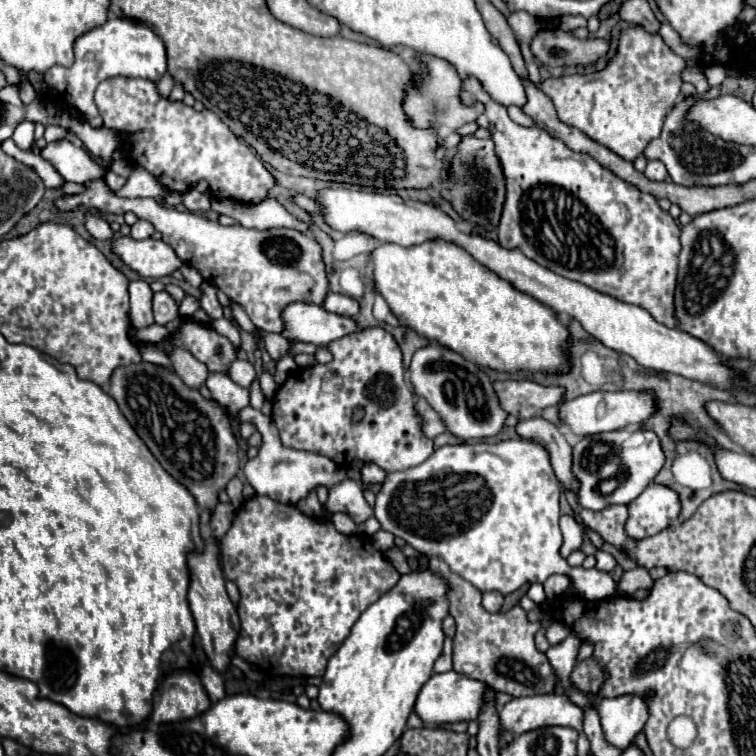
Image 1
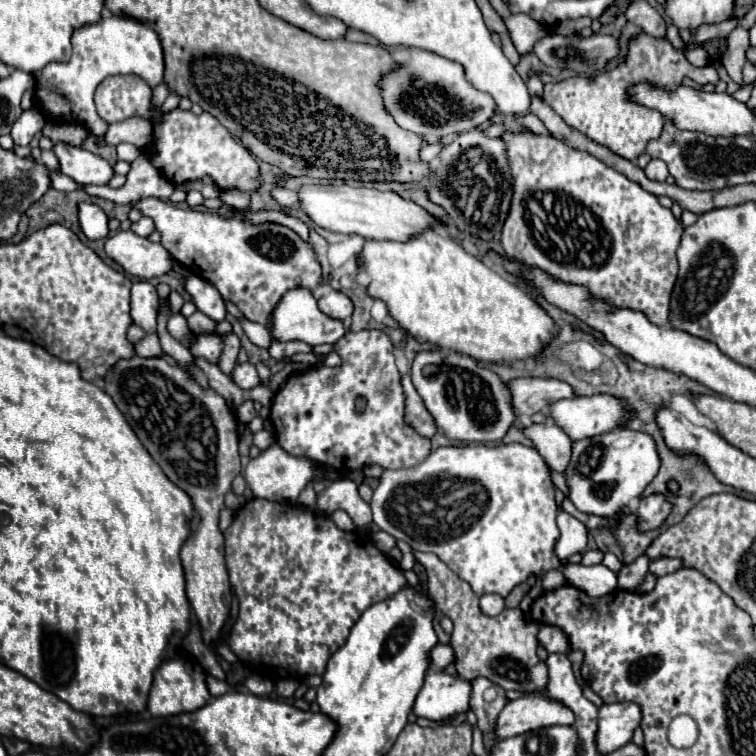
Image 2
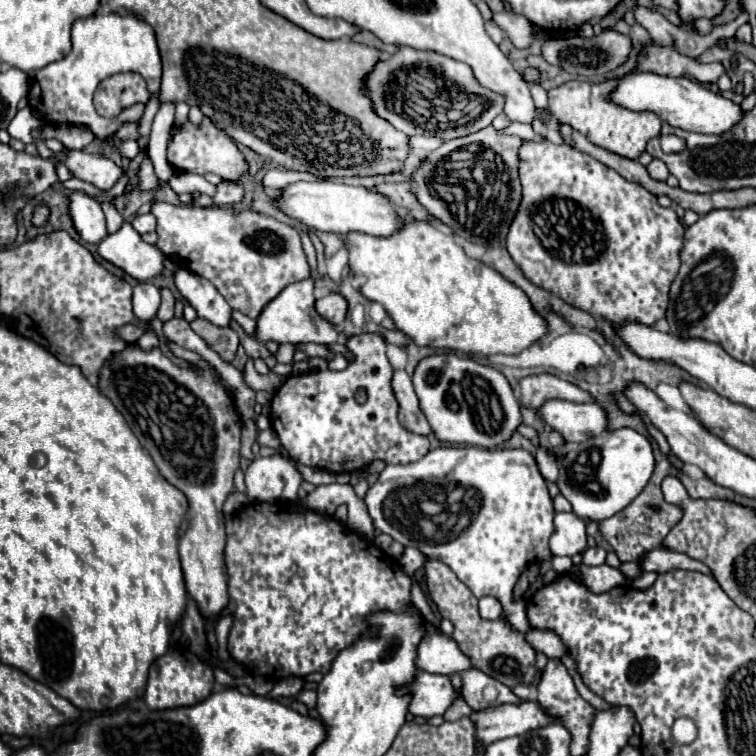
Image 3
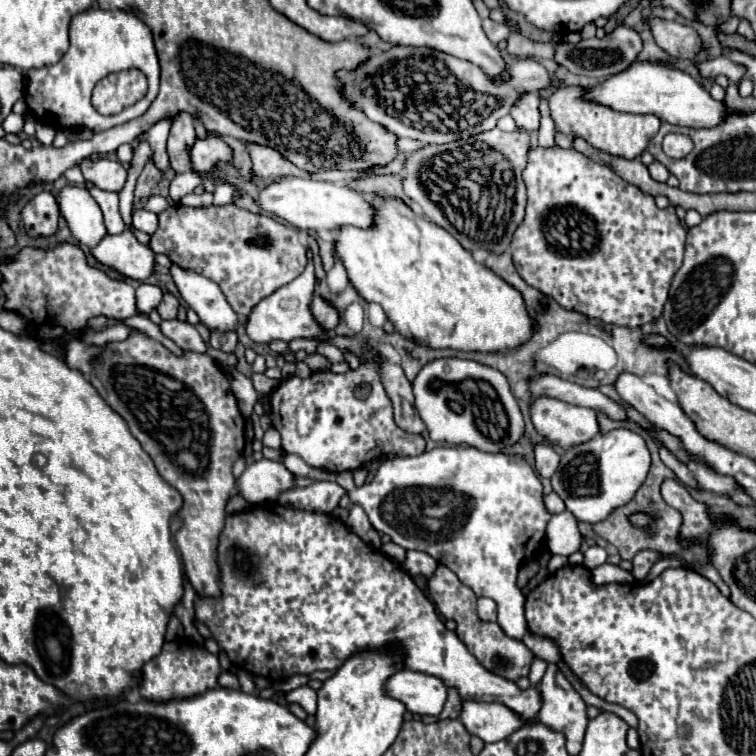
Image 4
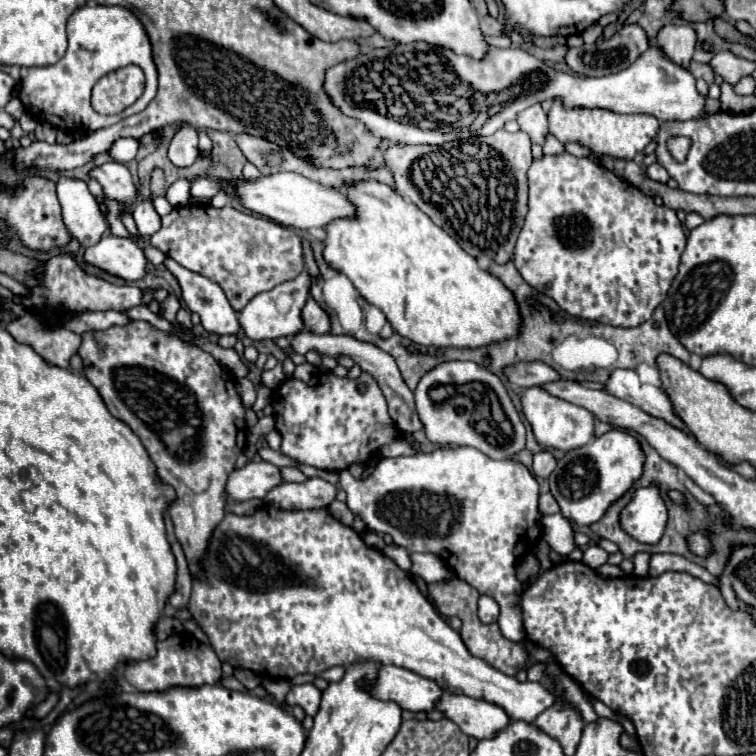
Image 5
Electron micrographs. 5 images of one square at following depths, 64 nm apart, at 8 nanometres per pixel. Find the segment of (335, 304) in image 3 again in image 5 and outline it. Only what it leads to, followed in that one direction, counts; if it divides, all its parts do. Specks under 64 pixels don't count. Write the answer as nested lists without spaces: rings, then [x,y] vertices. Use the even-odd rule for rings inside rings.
[[[308,298],[306,306],[302,308],[302,320],[306,330],[314,334],[326,334],[330,330],[330,318],[328,314],[314,302],[314,298]]]

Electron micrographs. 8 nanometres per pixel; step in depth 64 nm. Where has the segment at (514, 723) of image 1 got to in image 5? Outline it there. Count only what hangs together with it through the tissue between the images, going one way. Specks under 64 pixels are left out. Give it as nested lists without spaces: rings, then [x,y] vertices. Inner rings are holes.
[[[442,692],[434,708],[440,710],[448,720],[458,724],[464,734],[478,740],[492,738],[496,732],[504,730],[510,724],[508,714],[500,706],[462,694]]]

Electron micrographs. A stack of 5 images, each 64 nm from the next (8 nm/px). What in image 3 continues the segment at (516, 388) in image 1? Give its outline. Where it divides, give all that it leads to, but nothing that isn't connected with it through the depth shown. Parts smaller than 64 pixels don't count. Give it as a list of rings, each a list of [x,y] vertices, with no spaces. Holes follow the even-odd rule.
[[[538,374],[538,376],[528,376],[522,378],[520,382],[520,390],[522,390],[522,406],[530,406],[530,408],[540,408],[546,400],[552,398],[560,398],[560,400],[568,400],[568,402],[596,402],[592,394],[588,394],[586,390],[578,388],[572,382],[566,382],[558,376],[552,374]]]

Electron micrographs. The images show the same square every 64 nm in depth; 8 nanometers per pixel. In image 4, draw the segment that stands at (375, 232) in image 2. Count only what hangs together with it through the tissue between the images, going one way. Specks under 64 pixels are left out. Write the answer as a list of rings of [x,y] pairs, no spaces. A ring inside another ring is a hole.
[[[282,176],[278,182],[268,182],[260,190],[256,190],[252,198],[264,212],[286,220],[298,230],[338,230],[342,226],[368,228],[374,214],[370,200],[360,192],[332,182],[316,182],[296,176]]]

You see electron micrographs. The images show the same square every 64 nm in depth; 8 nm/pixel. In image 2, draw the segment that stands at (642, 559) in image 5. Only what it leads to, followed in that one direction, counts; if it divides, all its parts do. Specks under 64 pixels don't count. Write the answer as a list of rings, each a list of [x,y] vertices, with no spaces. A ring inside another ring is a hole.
[[[660,558],[660,560],[654,560],[650,564],[650,572],[658,572],[656,576],[664,576],[668,572],[672,572],[672,564],[674,564],[674,570],[678,568],[678,560],[674,558]]]

